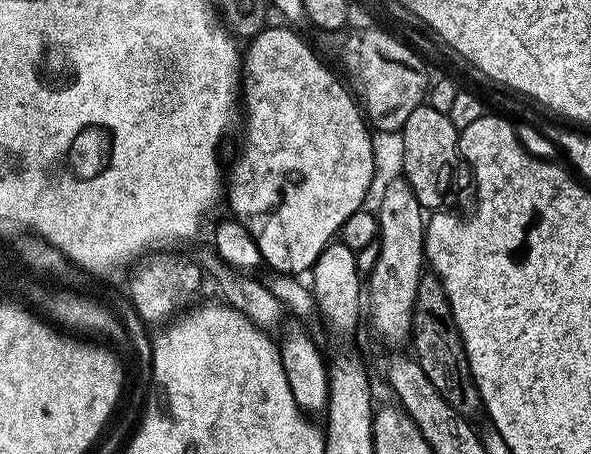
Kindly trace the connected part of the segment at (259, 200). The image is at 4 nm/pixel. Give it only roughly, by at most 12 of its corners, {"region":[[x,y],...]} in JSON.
{"region":[[288,25],[243,50],[232,217],[301,276],[366,205],[373,138]]}

